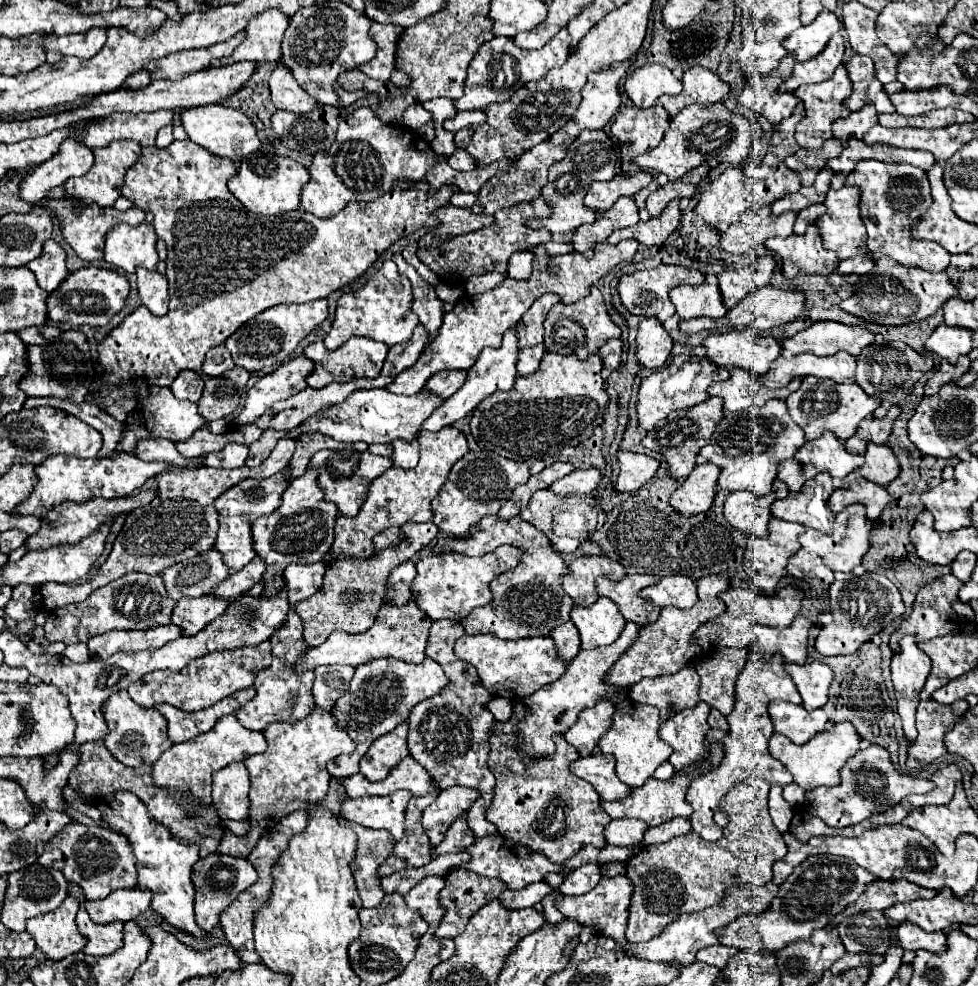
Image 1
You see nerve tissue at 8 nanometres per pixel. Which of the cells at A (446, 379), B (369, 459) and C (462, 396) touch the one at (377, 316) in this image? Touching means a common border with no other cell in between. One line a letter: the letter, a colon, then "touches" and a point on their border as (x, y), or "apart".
A: apart
B: apart
C: apart

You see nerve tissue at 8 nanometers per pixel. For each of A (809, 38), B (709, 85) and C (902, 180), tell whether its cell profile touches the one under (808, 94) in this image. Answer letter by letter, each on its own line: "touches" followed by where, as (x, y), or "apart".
A: apart
B: apart
C: apart

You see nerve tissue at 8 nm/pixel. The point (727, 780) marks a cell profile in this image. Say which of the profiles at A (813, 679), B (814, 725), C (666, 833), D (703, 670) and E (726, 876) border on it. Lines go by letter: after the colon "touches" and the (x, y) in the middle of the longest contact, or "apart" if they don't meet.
A: touches (793, 682)
B: touches (778, 700)
C: touches (690, 824)
D: touches (734, 689)
E: touches (741, 782)

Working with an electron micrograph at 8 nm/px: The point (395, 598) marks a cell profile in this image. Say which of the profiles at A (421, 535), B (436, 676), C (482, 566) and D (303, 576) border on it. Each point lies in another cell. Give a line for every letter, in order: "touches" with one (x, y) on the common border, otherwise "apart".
A: touches (388, 576)
B: apart
C: touches (410, 581)
D: apart

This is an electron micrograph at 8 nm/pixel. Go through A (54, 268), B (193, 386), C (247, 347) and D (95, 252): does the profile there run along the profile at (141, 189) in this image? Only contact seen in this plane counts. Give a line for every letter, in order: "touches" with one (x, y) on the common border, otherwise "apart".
A: apart
B: touches (180, 372)
C: touches (274, 306)
D: touches (140, 208)

